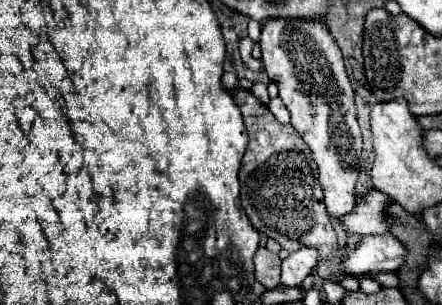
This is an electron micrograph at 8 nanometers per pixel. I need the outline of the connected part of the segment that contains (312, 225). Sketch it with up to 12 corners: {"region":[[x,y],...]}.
{"region":[[243,89],[249,147],[241,207],[285,251],[319,249],[333,231],[309,147]]}

